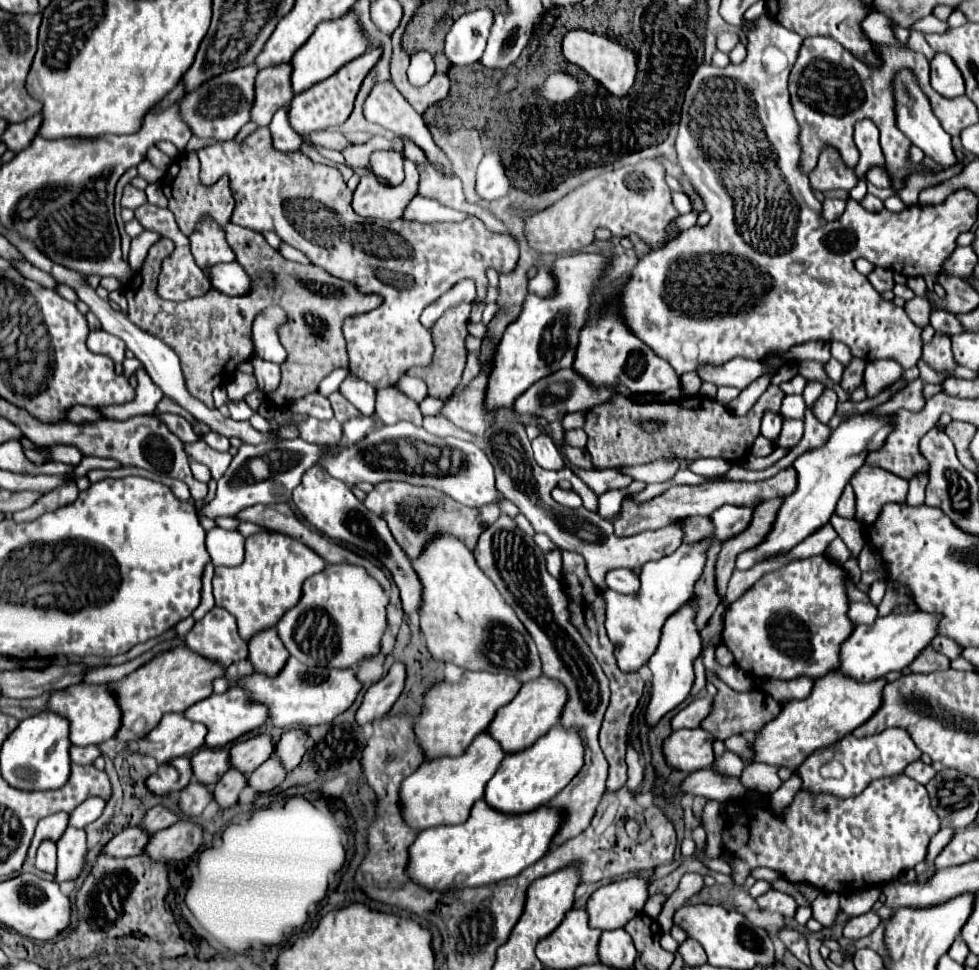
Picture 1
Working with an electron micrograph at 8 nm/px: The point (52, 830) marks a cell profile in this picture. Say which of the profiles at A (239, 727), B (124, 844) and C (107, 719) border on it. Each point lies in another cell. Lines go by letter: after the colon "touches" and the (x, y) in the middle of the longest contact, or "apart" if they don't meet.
A: apart
B: apart
C: apart

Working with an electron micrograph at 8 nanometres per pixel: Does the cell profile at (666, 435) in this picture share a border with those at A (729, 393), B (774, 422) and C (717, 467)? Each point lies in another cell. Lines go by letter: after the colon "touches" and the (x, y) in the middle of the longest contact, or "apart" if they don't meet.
A: touches (720, 402)
B: touches (762, 416)
C: touches (712, 456)

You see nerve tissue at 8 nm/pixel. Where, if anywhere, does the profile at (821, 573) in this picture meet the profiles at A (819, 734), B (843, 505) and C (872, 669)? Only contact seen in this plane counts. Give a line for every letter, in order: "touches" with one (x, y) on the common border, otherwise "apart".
A: touches (824, 674)
B: apart
C: touches (840, 647)

